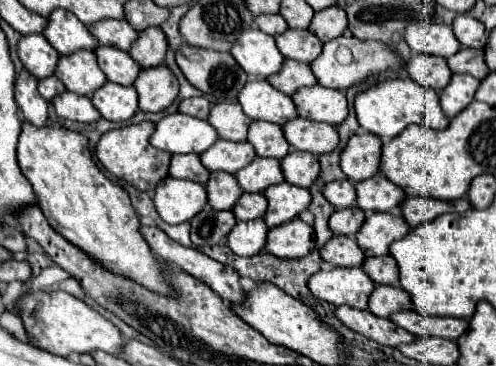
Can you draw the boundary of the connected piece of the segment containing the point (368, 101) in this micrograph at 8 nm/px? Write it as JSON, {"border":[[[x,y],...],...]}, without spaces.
{"border":[[[396,78],[396,80],[380,82],[364,92],[360,92],[354,100],[354,108],[356,108],[358,122],[366,132],[372,132],[380,138],[394,138],[408,124],[426,124],[426,120],[424,120],[426,96],[428,96],[428,90],[418,86],[412,78],[404,78],[404,80]]]}

